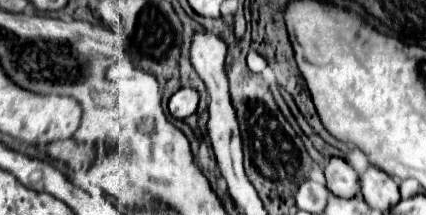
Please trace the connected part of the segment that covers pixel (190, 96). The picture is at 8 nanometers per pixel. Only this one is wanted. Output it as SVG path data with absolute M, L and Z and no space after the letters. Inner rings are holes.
M180 88L168 100L168 112L178 120L194 114L196 106L198 106L198 92L194 88Z

